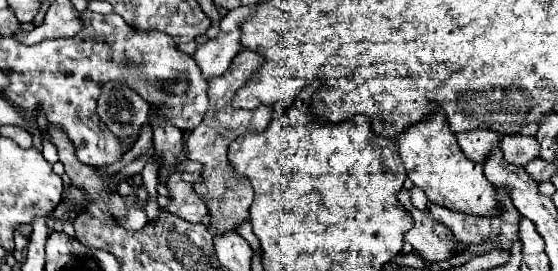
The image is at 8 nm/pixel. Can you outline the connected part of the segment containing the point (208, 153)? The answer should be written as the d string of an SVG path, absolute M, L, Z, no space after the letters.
M242 49L230 69L226 71L226 75L220 75L218 79L210 79L208 83L208 111L204 113L202 123L188 135L186 139L186 159L198 161L202 163L202 171L200 171L200 181L194 183L194 191L206 201L208 207L208 215L212 217L212 229L214 235L224 235L230 231L236 231L238 225L242 221L248 219L248 207L252 203L252 191L250 191L250 183L246 183L244 179L238 179L232 171L230 171L230 163L226 159L226 151L228 145L240 137L242 133L252 133L254 131L254 109L252 111L244 111L238 109L234 111L230 107L230 101L234 97L234 93L242 87L242 83L246 83L246 79L262 65L262 57L258 53L246 51Z

